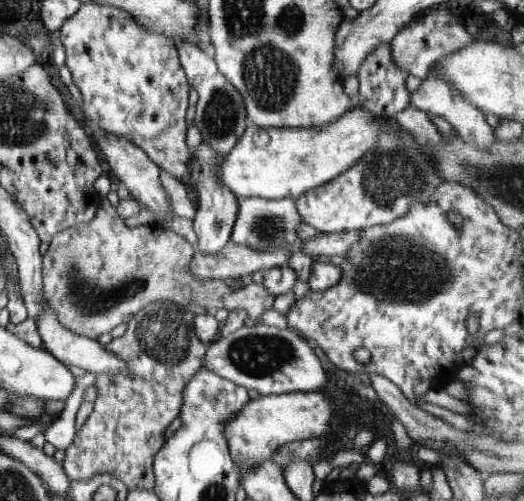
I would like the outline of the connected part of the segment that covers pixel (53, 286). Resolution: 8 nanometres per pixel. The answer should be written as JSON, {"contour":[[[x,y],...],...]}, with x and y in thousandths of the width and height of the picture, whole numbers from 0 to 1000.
{"contour":[[[200,391],[195,393],[185,425],[174,441],[143,447],[101,471],[90,503],[80,511],[84,593],[126,657],[176,679],[185,679],[191,669],[210,665],[225,649],[254,637],[261,623],[288,601],[334,599],[342,607],[368,601],[372,609],[384,609],[403,621],[468,615],[479,635],[494,635],[510,617],[534,609],[521,583],[513,583],[494,565],[483,567],[475,585],[454,587],[429,567],[429,559],[385,559],[368,551],[368,543],[361,543],[361,525],[368,517],[370,501],[361,481],[307,449],[303,441],[279,437],[263,451],[246,455],[239,437]]]}

